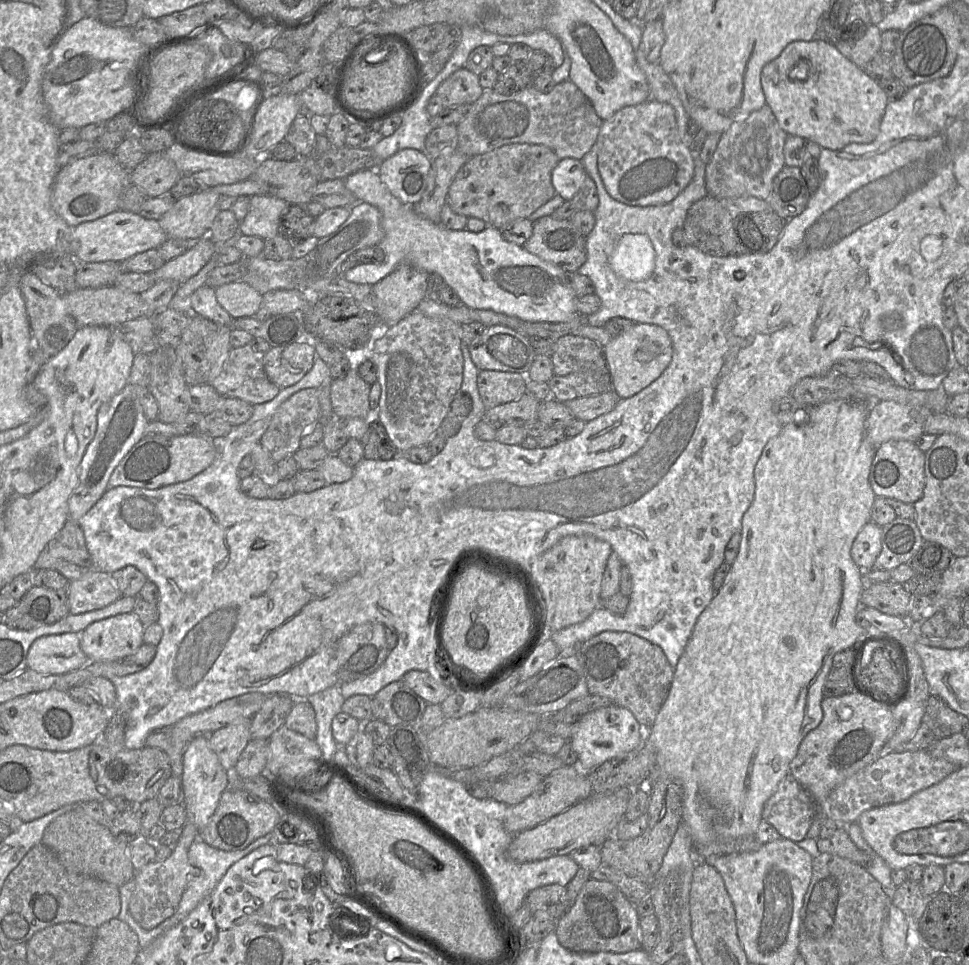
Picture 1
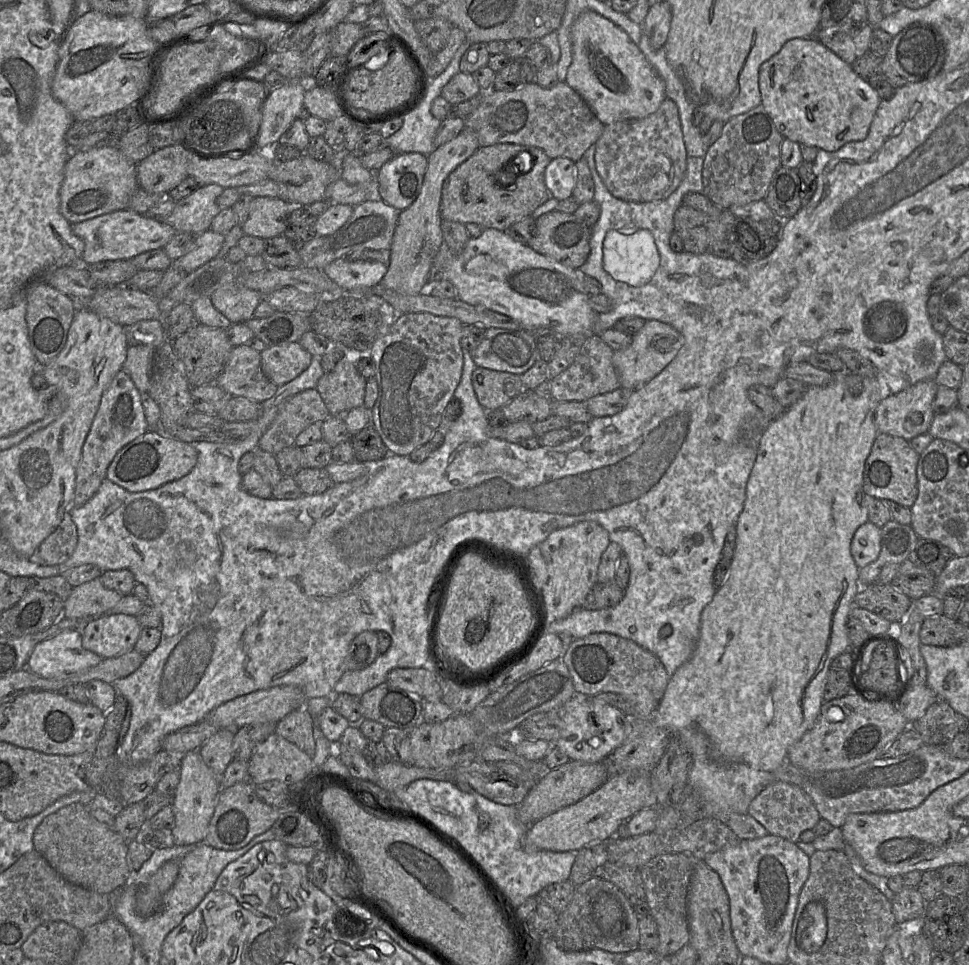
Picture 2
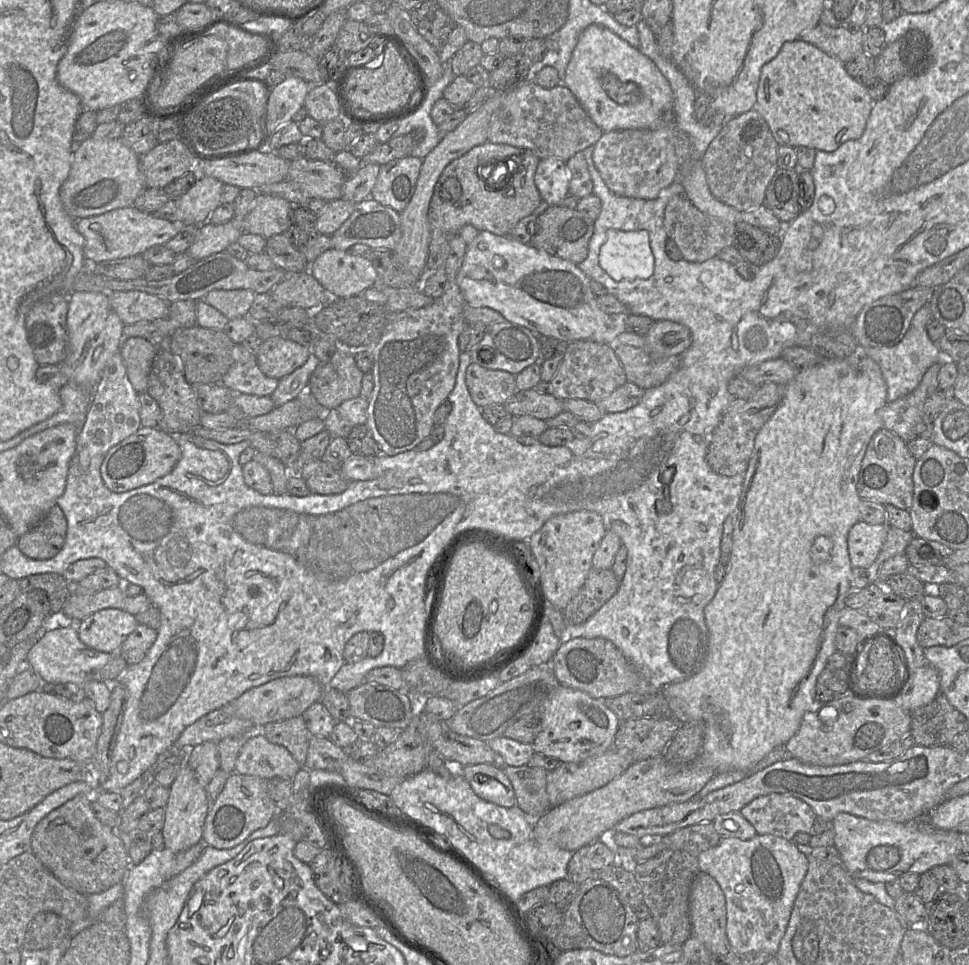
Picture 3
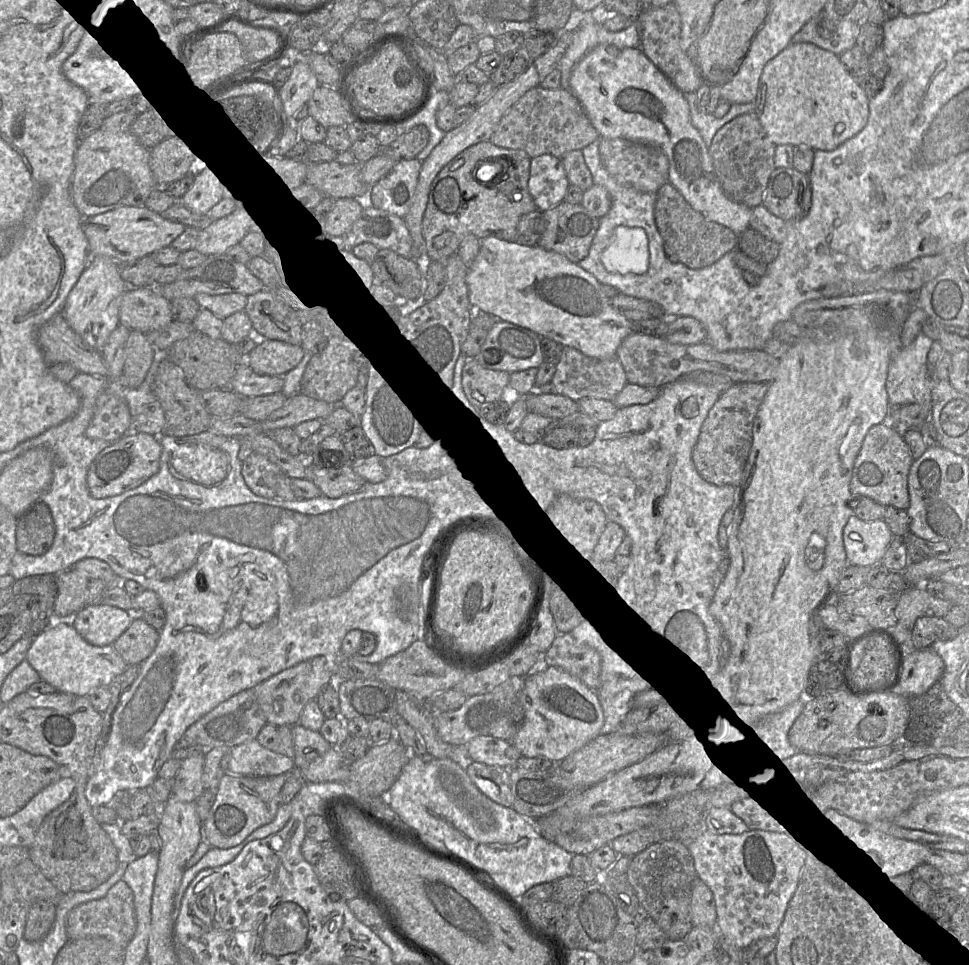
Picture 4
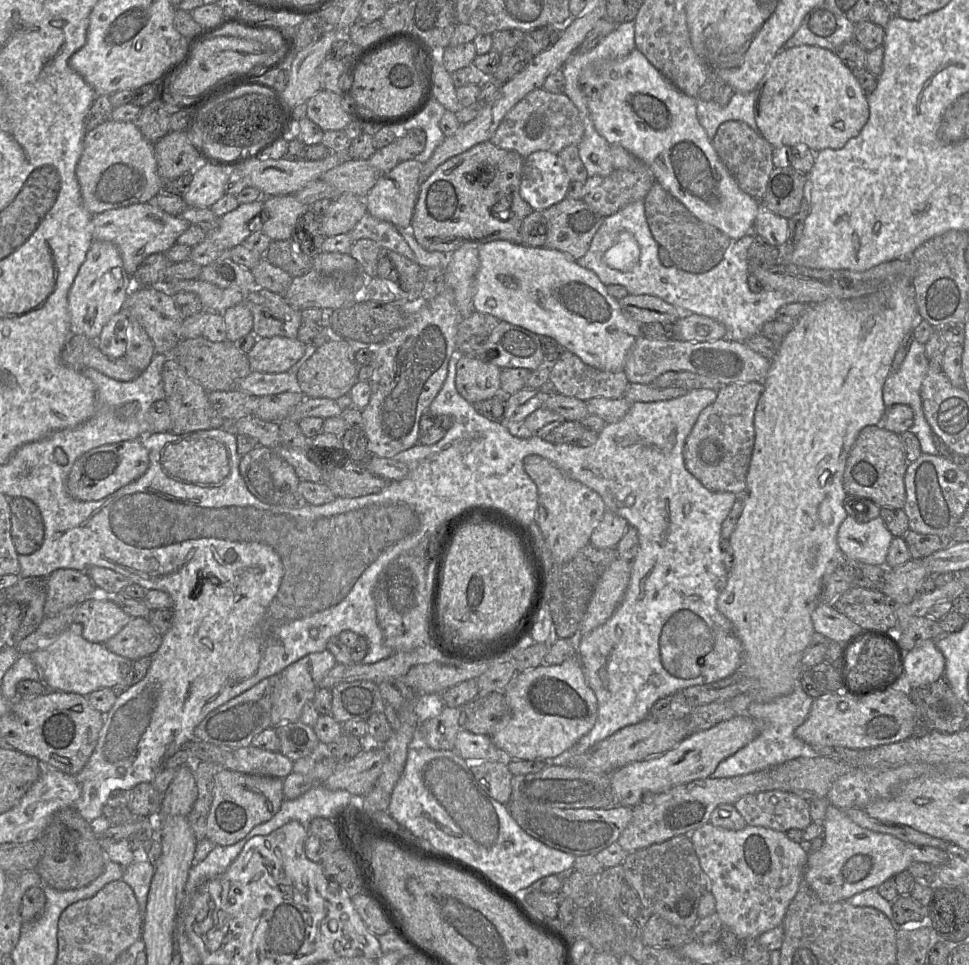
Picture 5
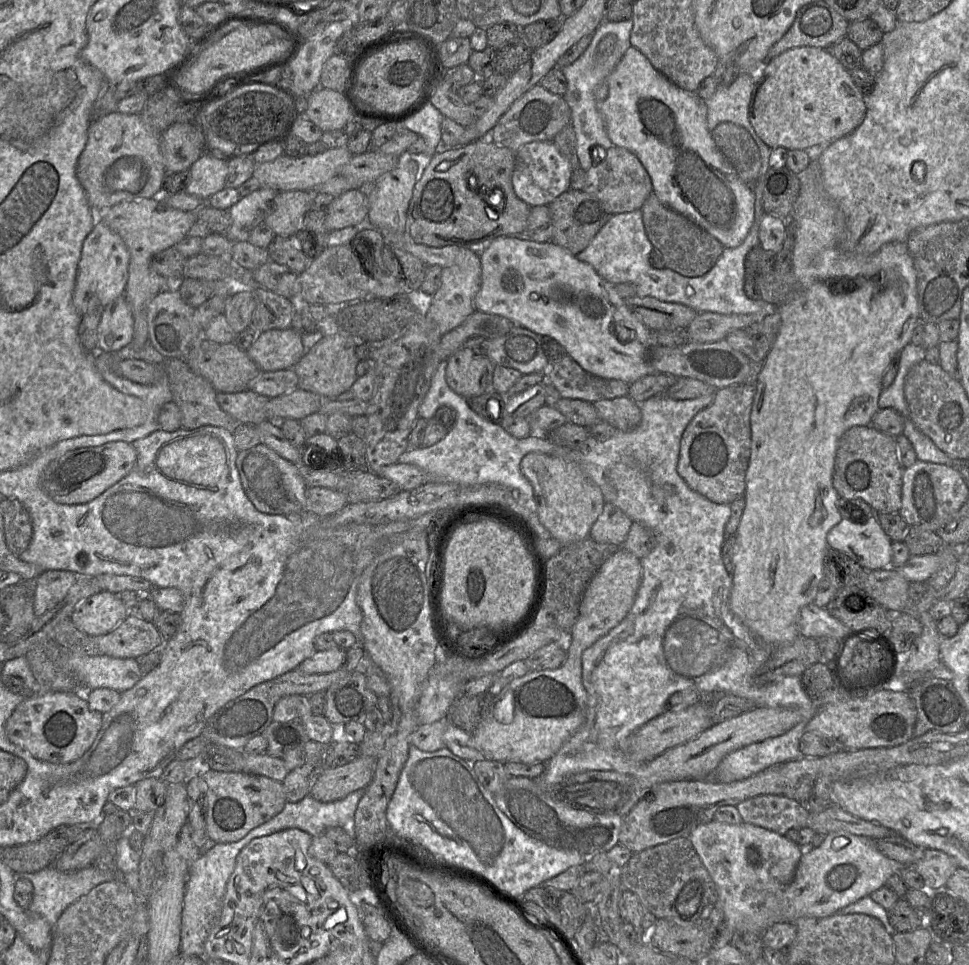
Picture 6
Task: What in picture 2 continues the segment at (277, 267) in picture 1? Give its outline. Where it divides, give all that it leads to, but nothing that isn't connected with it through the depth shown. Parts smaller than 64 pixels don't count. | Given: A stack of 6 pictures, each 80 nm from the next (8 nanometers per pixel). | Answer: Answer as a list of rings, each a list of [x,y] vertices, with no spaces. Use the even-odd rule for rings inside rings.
[[[377,196],[369,197],[353,206],[352,214],[348,220],[334,233],[324,236],[323,244],[317,249],[317,252],[302,265],[323,269],[332,261],[345,257],[348,253],[356,250],[389,250],[398,221],[398,213],[399,211]]]

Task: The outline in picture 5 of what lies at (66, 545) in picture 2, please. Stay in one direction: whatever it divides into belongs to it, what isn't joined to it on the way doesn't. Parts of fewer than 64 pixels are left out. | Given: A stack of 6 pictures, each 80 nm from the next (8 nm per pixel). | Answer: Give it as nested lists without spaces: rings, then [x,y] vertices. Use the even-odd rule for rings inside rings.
[[[10,498],[11,536],[18,555],[36,552],[44,541],[44,522],[38,506],[26,498]]]

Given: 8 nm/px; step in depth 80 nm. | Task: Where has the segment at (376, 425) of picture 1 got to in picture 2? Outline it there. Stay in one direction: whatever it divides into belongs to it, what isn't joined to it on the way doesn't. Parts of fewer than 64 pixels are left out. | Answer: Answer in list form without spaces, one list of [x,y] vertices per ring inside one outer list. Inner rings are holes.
[[[373,423],[353,434],[350,441],[355,459],[362,463],[380,460],[391,454]]]

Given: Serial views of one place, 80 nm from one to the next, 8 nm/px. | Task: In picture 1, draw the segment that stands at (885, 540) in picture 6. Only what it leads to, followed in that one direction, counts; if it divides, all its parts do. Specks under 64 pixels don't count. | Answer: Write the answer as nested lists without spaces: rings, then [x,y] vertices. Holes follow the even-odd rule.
[[[869,521],[860,530],[855,538],[851,557],[855,564],[862,570],[872,570],[877,557],[882,550],[882,527]]]

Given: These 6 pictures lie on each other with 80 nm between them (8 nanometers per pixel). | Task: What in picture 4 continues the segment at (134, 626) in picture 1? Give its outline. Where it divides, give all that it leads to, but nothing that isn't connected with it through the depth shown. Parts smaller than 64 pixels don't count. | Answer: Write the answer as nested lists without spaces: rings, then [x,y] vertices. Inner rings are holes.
[[[92,603],[71,617],[77,632],[94,646],[113,645],[127,630],[137,613],[115,606]]]

